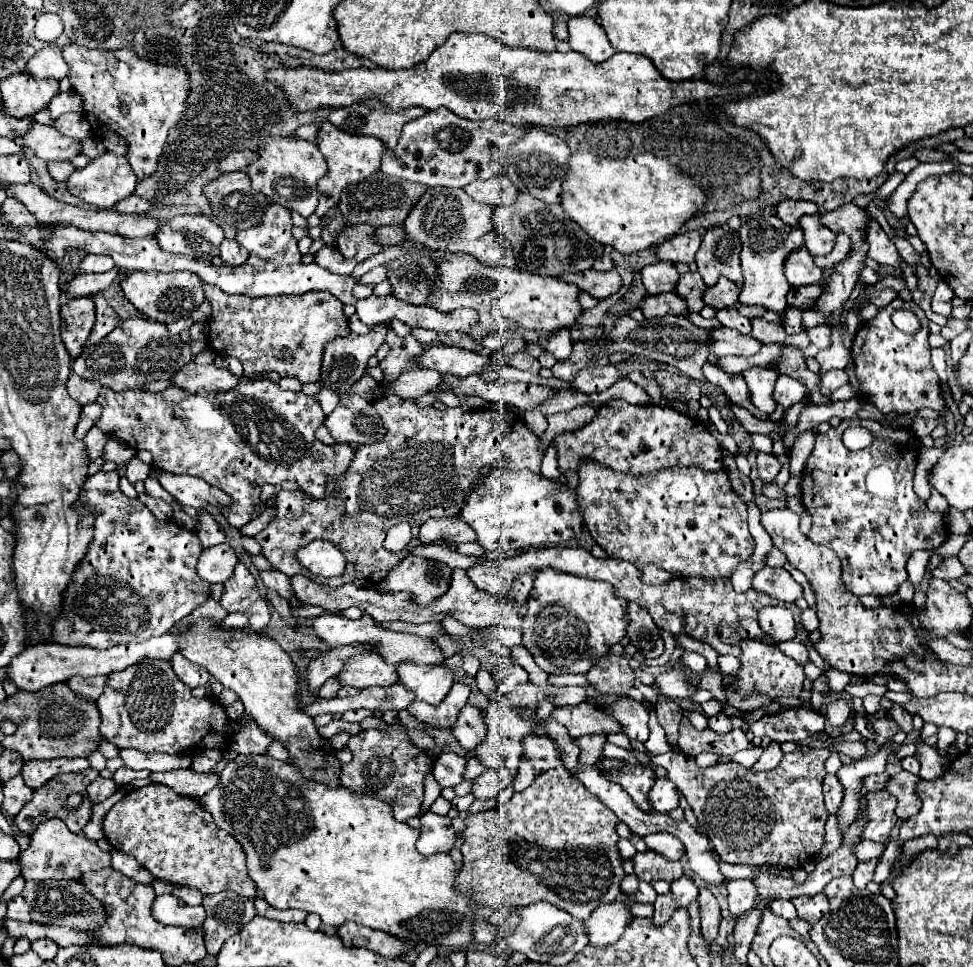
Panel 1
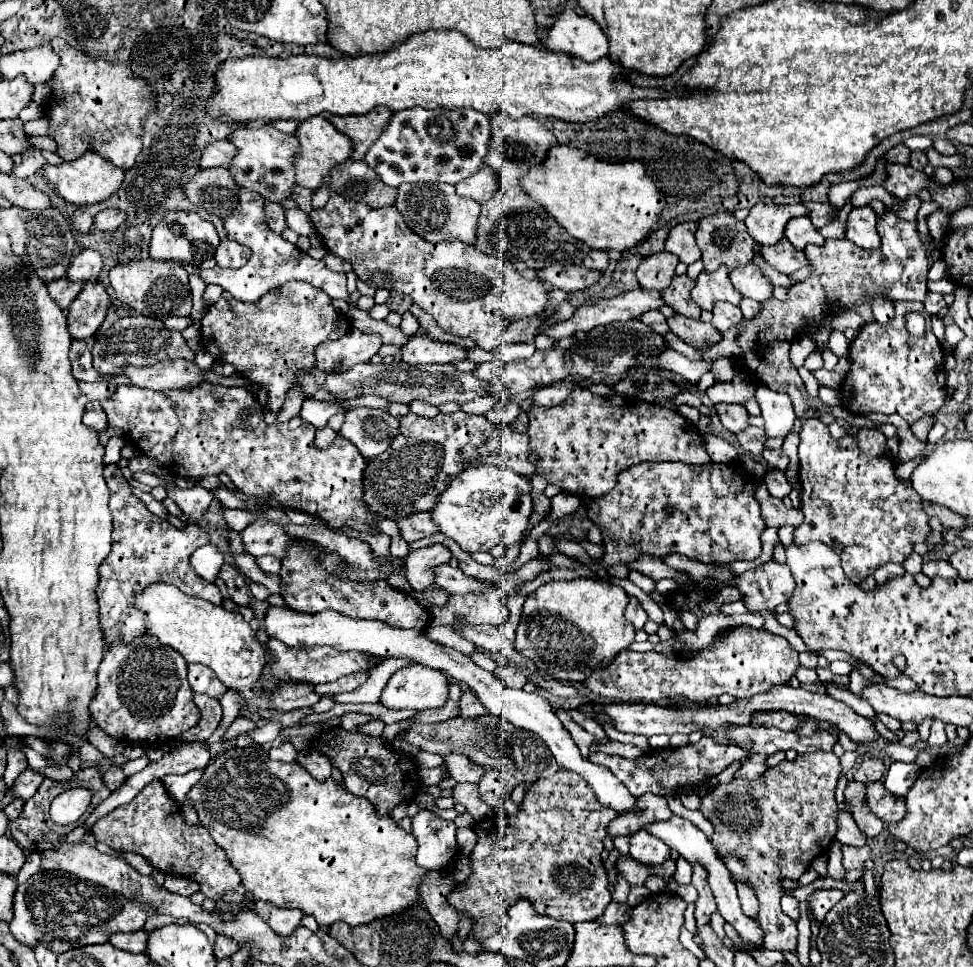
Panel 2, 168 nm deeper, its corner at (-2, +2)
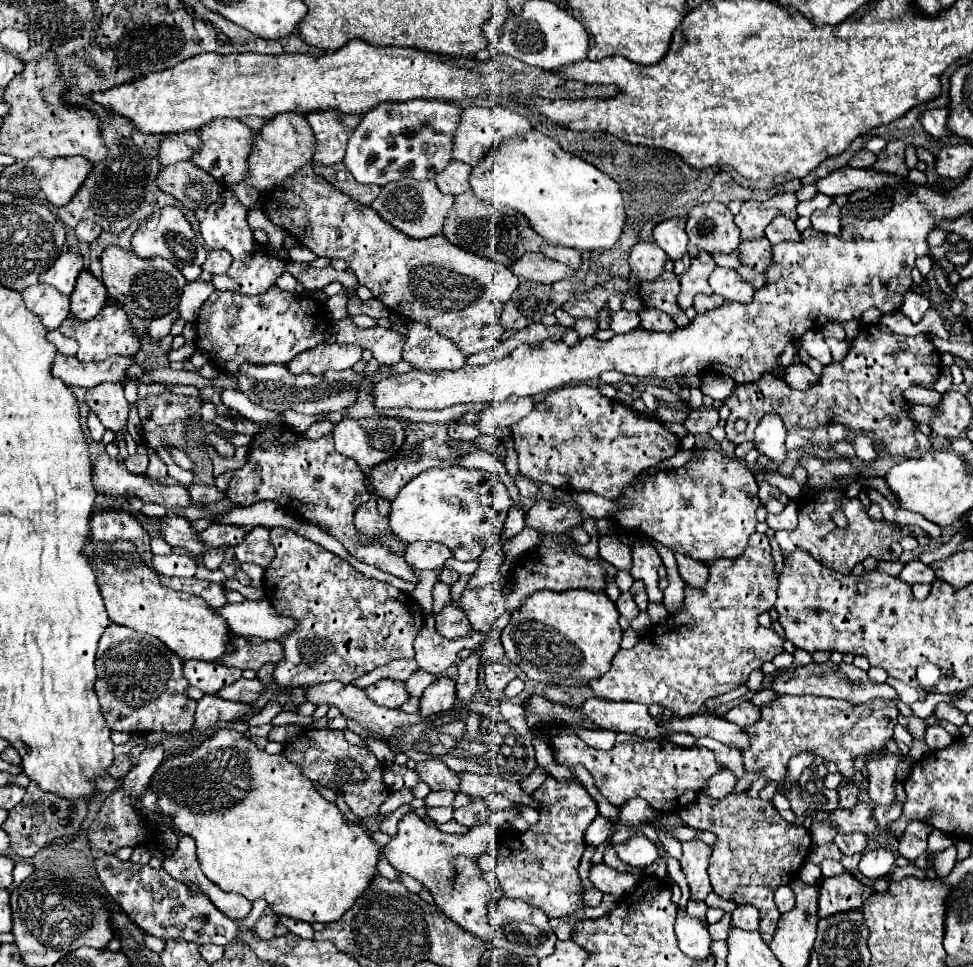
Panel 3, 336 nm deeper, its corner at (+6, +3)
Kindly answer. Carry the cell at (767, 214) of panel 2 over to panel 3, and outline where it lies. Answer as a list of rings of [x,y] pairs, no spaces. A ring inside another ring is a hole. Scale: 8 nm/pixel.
[[[745,202],[735,216],[735,224],[741,230],[743,240],[755,240],[765,236],[765,226],[775,218],[773,210],[763,208],[759,202]]]

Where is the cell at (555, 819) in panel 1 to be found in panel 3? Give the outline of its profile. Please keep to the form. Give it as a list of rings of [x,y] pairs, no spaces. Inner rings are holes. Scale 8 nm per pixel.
[[[553,776],[531,794],[541,804],[537,808],[539,822],[525,832],[501,834],[493,846],[497,848],[495,874],[501,882],[503,896],[519,898],[533,908],[543,910],[549,919],[559,919],[583,910],[583,884],[579,878],[579,862],[585,852],[585,828],[599,814],[597,804],[577,782],[559,782]]]

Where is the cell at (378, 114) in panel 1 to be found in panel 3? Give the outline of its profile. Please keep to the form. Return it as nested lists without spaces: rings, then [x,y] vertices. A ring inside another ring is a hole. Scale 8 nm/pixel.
[[[337,110],[327,112],[311,112],[305,116],[315,132],[317,150],[313,160],[331,166],[335,162],[343,162],[345,148],[353,128],[361,122],[361,116],[347,116]]]

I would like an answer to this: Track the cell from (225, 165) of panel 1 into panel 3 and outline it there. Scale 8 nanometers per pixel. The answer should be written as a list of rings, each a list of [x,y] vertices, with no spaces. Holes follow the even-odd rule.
[[[197,129],[169,134],[161,142],[161,150],[159,150],[161,164],[167,166],[167,164],[193,160],[193,152],[197,152],[197,144],[201,144]]]

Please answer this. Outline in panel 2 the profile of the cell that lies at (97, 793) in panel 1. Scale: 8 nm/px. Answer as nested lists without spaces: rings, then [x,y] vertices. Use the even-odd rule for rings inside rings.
[[[111,767],[111,769],[103,775],[103,781],[105,781],[105,785],[107,785],[111,791],[119,789],[125,779],[127,779],[127,777],[125,777],[125,773],[123,773],[119,767]]]

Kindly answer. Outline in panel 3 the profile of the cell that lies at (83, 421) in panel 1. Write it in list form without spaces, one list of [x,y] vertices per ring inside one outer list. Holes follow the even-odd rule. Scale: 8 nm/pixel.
[[[89,412],[89,416],[87,416],[87,428],[89,428],[89,432],[91,432],[91,438],[93,440],[101,440],[103,438],[103,434],[105,434],[105,426],[97,420],[97,416],[93,414],[93,412]]]

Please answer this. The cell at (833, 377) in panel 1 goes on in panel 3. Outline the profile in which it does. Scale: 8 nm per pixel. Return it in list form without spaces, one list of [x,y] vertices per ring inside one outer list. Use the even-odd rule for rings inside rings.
[[[791,364],[785,368],[785,382],[791,386],[791,388],[797,388],[797,390],[805,390],[805,388],[811,388],[813,384],[817,384],[819,376],[813,374],[809,370],[809,366],[805,364]]]

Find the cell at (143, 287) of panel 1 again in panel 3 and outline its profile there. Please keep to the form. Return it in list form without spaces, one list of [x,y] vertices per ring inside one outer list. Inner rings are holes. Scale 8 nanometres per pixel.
[[[111,246],[101,254],[101,266],[103,266],[103,284],[109,296],[115,302],[127,306],[139,318],[153,320],[177,308],[179,298],[183,294],[185,278],[177,270],[177,266],[173,266],[169,260],[165,258],[143,260],[135,256],[135,252],[127,252],[119,246]]]

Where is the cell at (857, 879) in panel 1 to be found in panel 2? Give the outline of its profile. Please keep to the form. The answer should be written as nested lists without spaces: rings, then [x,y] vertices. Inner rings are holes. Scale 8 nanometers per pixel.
[[[843,845],[841,847],[841,853],[843,853],[843,867],[845,869],[861,869],[863,863],[871,857],[871,849],[865,845],[865,847],[847,847]]]

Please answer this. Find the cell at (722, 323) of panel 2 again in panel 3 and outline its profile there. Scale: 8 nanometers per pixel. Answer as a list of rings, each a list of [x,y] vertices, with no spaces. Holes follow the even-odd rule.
[[[695,296],[695,310],[699,314],[703,312],[709,312],[709,310],[715,310],[717,306],[721,306],[725,300],[721,296]]]

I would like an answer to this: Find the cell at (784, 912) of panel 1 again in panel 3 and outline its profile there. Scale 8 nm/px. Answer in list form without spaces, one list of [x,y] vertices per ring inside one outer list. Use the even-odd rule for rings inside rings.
[[[781,886],[781,888],[777,888],[777,892],[775,892],[775,904],[777,904],[777,908],[779,908],[781,914],[787,912],[787,910],[791,910],[793,904],[795,904],[793,890],[791,890],[789,886]]]

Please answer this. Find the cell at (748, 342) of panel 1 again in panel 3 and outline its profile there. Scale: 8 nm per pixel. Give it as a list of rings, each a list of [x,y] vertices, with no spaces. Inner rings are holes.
[[[653,308],[639,312],[639,318],[641,318],[641,326],[649,332],[675,332],[677,330],[677,324],[673,322],[671,316]]]

